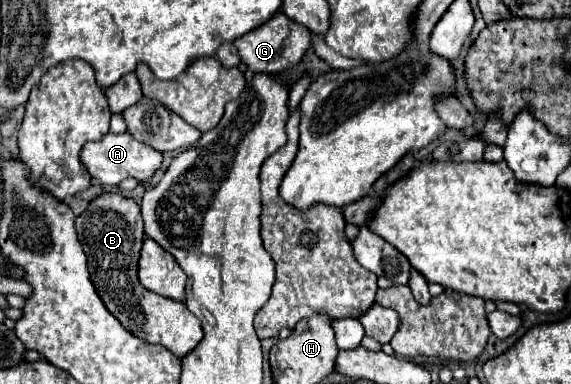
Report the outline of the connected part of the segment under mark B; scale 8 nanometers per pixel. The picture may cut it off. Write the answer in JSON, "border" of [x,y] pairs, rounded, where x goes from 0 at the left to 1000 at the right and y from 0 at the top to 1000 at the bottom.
{"border":[[[175,505],[133,568],[133,599],[154,667],[161,734],[186,802],[214,839],[214,849],[256,891],[284,896],[312,932],[336,917],[357,875],[350,833],[322,786],[270,766],[242,734],[242,667],[252,625],[245,536],[231,516],[210,505]]]}

